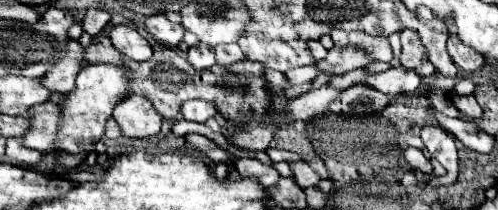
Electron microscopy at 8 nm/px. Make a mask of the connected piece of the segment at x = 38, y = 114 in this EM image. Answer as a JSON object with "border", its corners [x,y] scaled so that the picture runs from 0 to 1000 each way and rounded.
{"border":[[[94,481],[90,500],[74,500],[74,519],[66,519],[62,538],[66,605],[46,643],[50,690],[86,729],[110,719],[122,576],[127,576],[122,490]]]}

